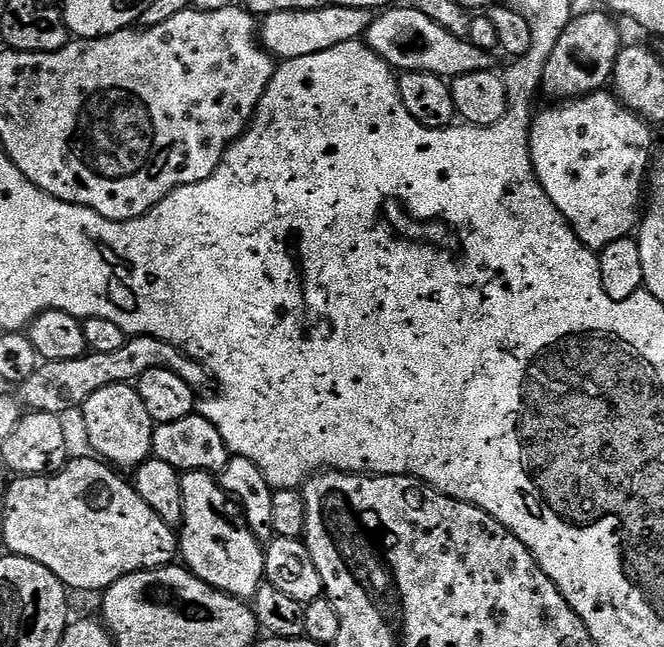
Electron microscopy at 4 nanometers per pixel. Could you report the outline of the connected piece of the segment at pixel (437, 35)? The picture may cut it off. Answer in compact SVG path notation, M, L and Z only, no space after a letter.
M393 6L381 11L366 33L366 43L389 68L406 72L429 72L435 76L455 78L471 72L485 71L489 53L475 48L471 39L459 40L457 33L426 18L416 7Z

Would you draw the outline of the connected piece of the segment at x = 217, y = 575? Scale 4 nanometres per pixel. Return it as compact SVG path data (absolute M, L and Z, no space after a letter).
M185 472L180 477L183 522L178 532L178 552L189 571L212 588L236 599L250 600L265 579L264 548L249 530L236 502L221 490L209 472Z

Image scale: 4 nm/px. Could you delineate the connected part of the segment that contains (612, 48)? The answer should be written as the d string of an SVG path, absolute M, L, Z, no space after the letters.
M607 11L584 12L573 15L572 20L566 26L562 38L554 45L554 51L544 66L544 73L540 78L540 84L548 96L564 96L567 101L573 101L585 94L595 93L603 84L606 84L612 77L612 71L616 69L616 62L622 55L620 49L620 32L616 29L617 21Z

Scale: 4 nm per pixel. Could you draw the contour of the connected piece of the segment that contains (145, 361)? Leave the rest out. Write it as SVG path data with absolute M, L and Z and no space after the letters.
M134 336L125 339L124 345L110 354L89 351L82 358L43 361L36 367L34 374L26 378L26 382L18 385L18 399L25 409L63 417L64 412L83 409L85 402L98 394L98 390L115 384L132 384L139 381L146 370L159 368L178 374L178 378L185 380L194 390L201 390L210 384L206 369L182 350L170 346L170 342L162 342L153 336Z

